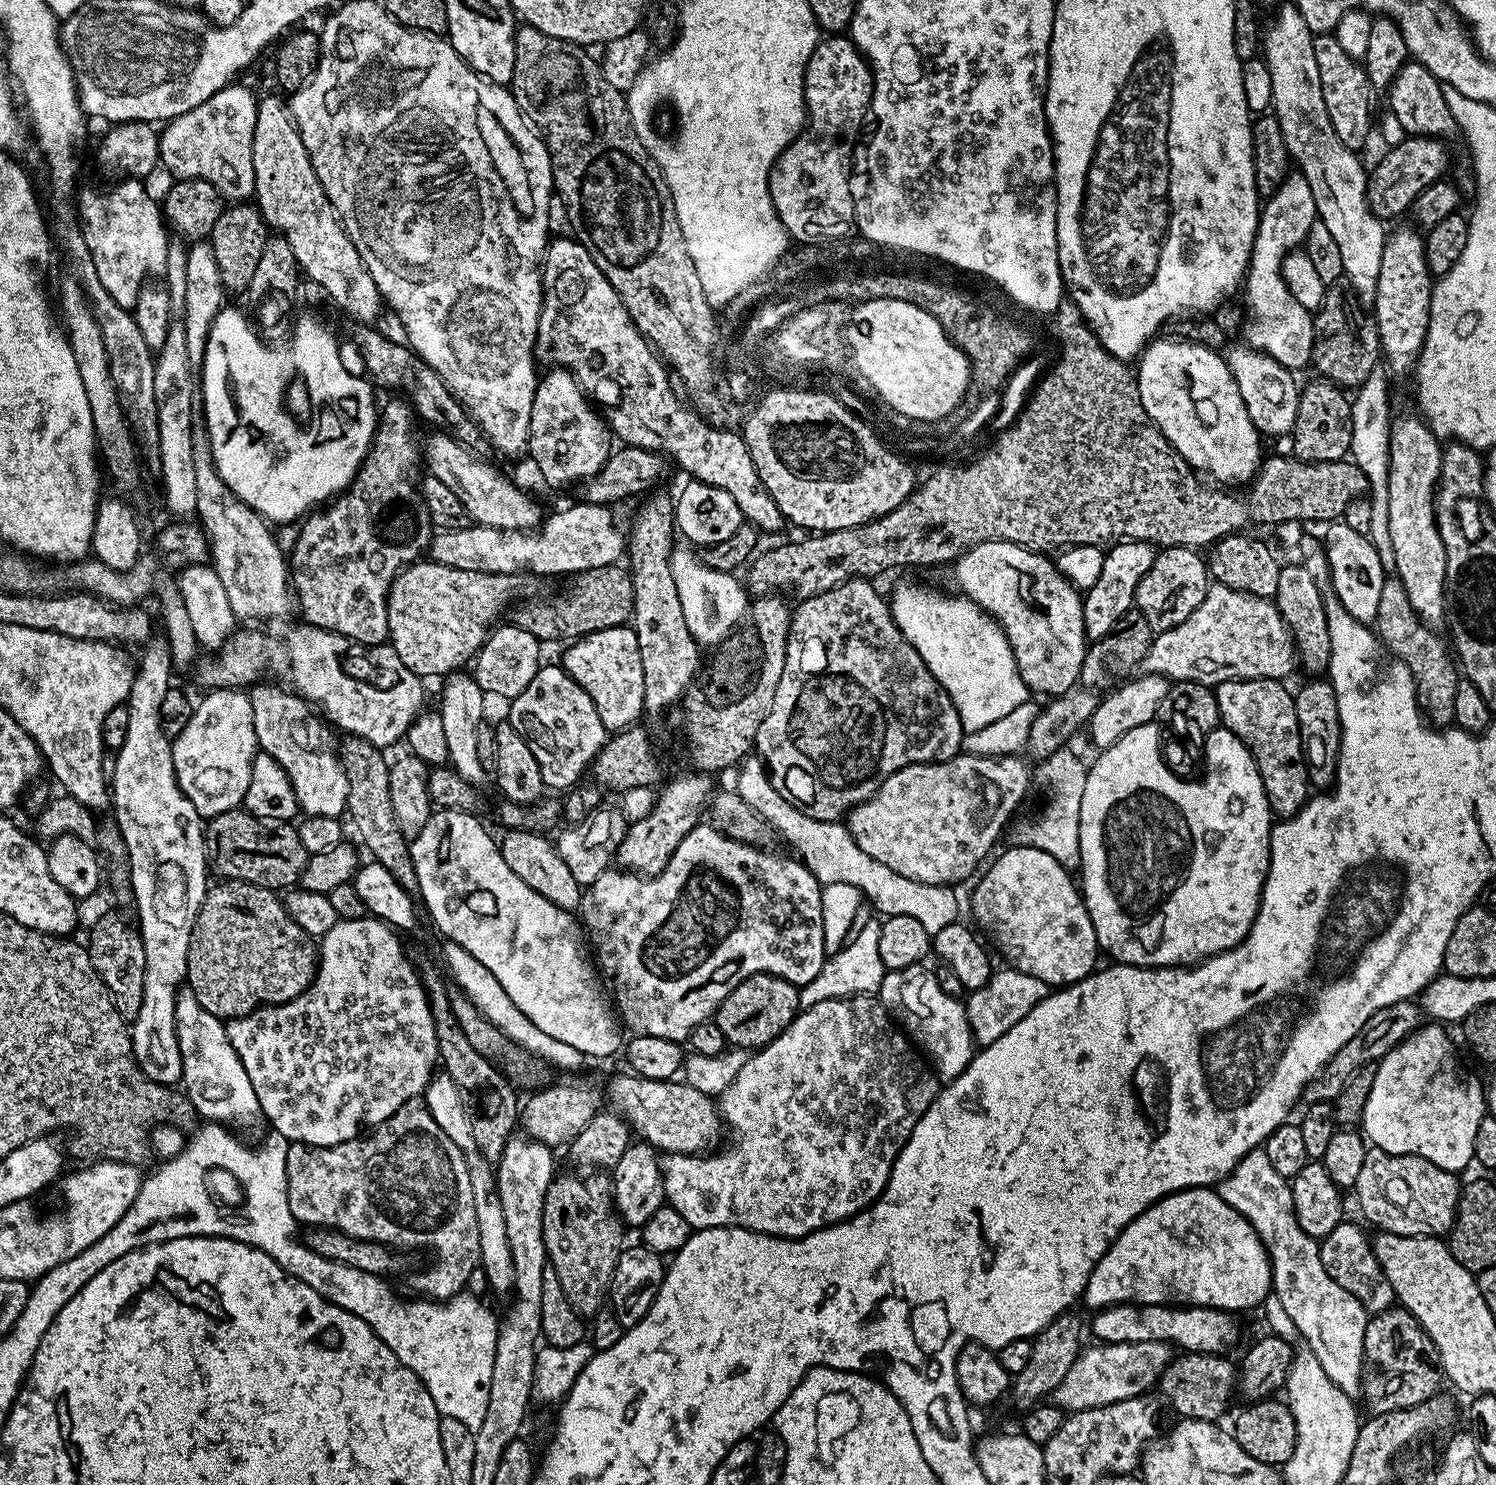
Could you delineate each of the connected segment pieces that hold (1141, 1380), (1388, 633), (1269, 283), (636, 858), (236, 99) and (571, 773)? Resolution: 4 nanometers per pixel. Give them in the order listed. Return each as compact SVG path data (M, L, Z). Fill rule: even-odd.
M1162 1340L1130 1342L1129 1344L1093 1343L1093 1348L1085 1347L1077 1356L1074 1366L1066 1373L1066 1378L1051 1392L1051 1403L1066 1414L1094 1410L1122 1402L1126 1398L1145 1395L1157 1385L1160 1375L1168 1369L1174 1359L1173 1345Z
M1395 578L1385 579L1382 598L1378 600L1378 614L1374 621L1375 631L1385 648L1399 658L1410 670L1416 687L1416 701L1429 725L1443 730L1454 721L1454 694L1458 691L1461 673L1449 645L1439 636L1435 627L1426 625L1410 604L1406 586Z
M1299 174L1288 175L1279 188L1263 201L1260 229L1256 231L1252 262L1246 273L1248 316L1252 321L1243 339L1248 347L1257 348L1263 355L1276 359L1291 370L1309 367L1314 342L1314 316L1299 304L1294 294L1290 294L1282 271L1284 257L1303 245L1306 234L1310 234L1310 226L1317 218L1314 194L1310 194L1310 182L1306 182L1306 178Z
M695 775L680 776L677 780L670 781L668 785L665 783L659 789L661 792L658 792L655 797L651 814L646 818L629 823L626 834L616 851L615 863L621 869L645 878L654 877L662 870L666 870L674 850L678 850L678 842L682 842L682 838L686 838L686 834L690 834L690 830L701 823L700 811L703 808L705 811L714 792L711 775Z
M239 82L229 83L196 109L174 117L163 125L160 164L181 180L205 180L232 202L244 202L255 193L252 147L256 125L257 97Z
M559 663L547 664L539 667L525 690L510 700L506 720L514 730L518 730L518 734L522 734L526 746L530 746L534 762L538 762L538 770L542 770L545 789L571 790L581 783L580 775L589 771L592 761L604 747L606 729L602 718L598 718L598 710L590 694L586 694L586 690L582 690L582 686L578 686L578 682L574 682Z

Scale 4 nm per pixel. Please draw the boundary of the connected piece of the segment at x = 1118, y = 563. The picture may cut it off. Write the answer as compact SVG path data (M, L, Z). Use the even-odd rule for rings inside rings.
M1121 540L1111 545L1104 552L1102 571L1098 573L1098 582L1083 593L1084 602L1084 634L1089 641L1097 640L1107 634L1118 622L1122 614L1133 611L1138 582L1154 566L1157 549L1144 540Z

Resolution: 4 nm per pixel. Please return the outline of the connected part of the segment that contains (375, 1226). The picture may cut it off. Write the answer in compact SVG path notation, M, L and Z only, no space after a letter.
M417 1098L398 1106L398 1110L389 1120L382 1122L380 1127L371 1134L361 1135L354 1140L347 1140L341 1144L335 1144L329 1148L316 1148L313 1144L289 1143L286 1154L286 1178L288 1179L288 1201L290 1202L290 1214L296 1219L297 1225L311 1226L313 1228L330 1228L337 1232L345 1232L350 1238L359 1240L373 1240L379 1244L387 1244L393 1250L405 1250L404 1248L432 1248L436 1255L437 1264L429 1272L416 1272L409 1278L408 1284L413 1288L415 1295L437 1302L448 1300L451 1296L459 1296L468 1287L470 1274L480 1267L480 1243L478 1242L478 1218L474 1218L474 1190L470 1190L470 1170L466 1166L464 1152L446 1138L442 1126L434 1122L430 1110L424 1104L423 1099Z

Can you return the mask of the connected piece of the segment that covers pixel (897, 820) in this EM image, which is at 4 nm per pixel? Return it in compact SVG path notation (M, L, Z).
M961 754L937 764L906 766L890 774L869 800L863 800L848 813L848 832L870 857L890 866L890 870L902 874L903 878L956 886L959 880L966 879L980 863L983 865L989 859L988 851L1003 834L1012 811L1023 802L1028 792L1028 764L1020 758L1016 754L999 758Z

